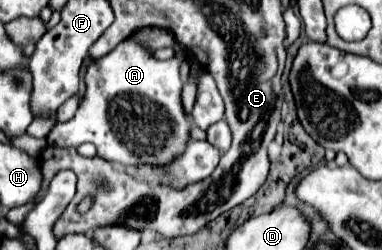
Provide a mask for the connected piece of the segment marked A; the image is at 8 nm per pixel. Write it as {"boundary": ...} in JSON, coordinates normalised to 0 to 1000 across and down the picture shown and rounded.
{"boundary":[[[348,144],[327,168],[306,176],[280,224],[249,240],[223,296],[228,376],[217,408],[207,416],[202,456],[154,504],[149,520],[128,536],[123,576],[144,576],[154,592],[202,592],[217,568],[238,568],[254,592],[254,616],[275,640],[312,648],[327,664],[442,664],[474,600],[484,600],[484,568],[500,552],[500,464],[484,448],[474,408],[474,352],[479,320],[469,296],[469,232],[448,240],[411,240],[390,200],[374,184],[359,184],[348,168]]]}

